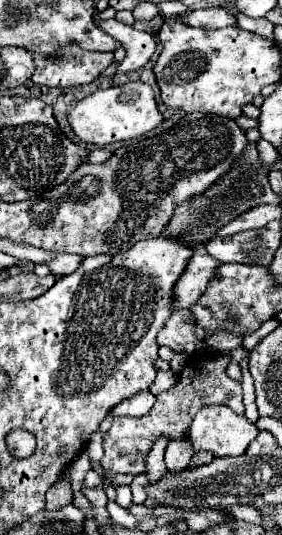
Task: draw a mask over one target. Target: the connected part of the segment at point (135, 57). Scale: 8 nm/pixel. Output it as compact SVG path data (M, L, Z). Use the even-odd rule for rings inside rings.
M96 18L96 26L108 32L110 36L114 36L116 40L120 40L122 46L126 48L126 58L118 64L118 72L140 70L156 50L156 40L152 34L138 32L136 28L122 24L116 18L110 18L110 20Z

